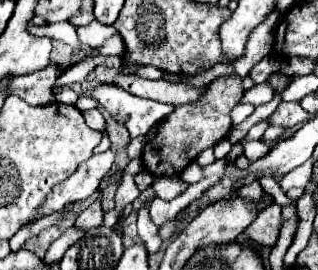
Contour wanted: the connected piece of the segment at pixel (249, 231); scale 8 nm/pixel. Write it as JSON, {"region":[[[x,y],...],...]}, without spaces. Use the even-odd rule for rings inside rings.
{"region":[[[272,204],[256,217],[256,220],[246,228],[245,233],[260,246],[274,246],[282,226],[282,210],[278,204]]]}

